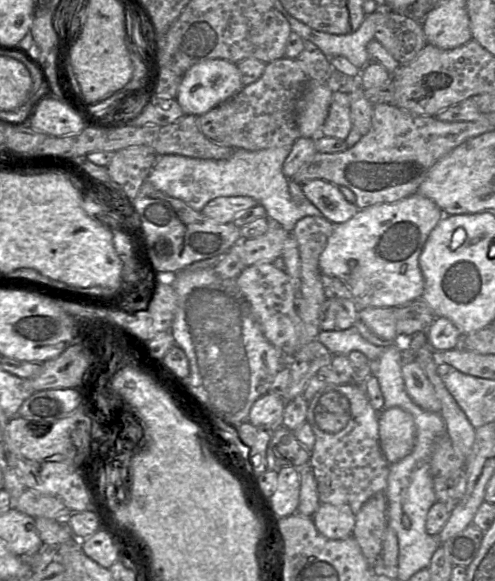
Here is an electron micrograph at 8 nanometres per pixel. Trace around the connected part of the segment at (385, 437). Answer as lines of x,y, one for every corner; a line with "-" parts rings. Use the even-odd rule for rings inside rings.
392,407
378,414
379,444
389,464
396,463
411,453
415,445
416,427
407,411

